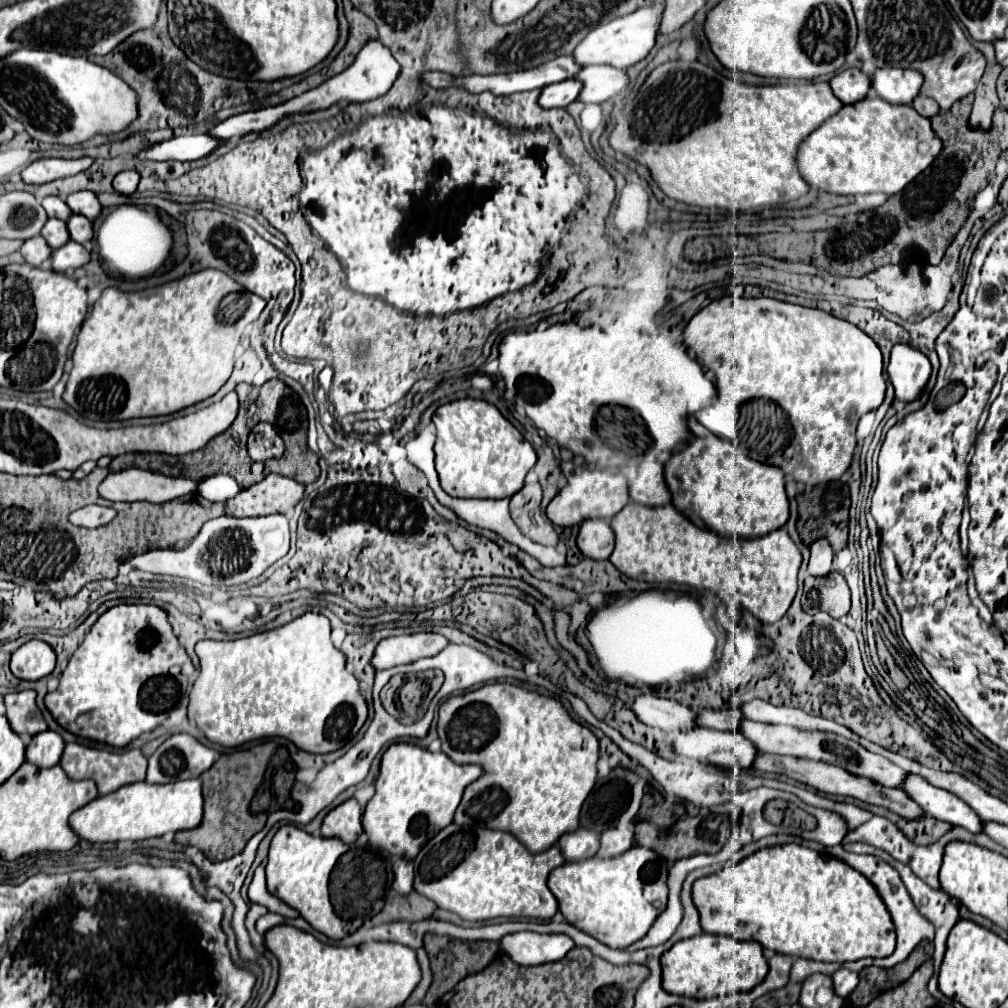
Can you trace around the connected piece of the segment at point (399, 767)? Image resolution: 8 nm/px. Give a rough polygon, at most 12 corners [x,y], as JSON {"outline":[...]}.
{"outline":[[390,744],[362,814],[370,846],[412,860],[452,824],[480,766]]}

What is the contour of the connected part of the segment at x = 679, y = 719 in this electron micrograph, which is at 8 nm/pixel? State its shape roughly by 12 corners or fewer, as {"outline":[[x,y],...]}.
{"outline":[[642,694],[632,710],[664,732],[696,726],[694,712],[676,700]]}

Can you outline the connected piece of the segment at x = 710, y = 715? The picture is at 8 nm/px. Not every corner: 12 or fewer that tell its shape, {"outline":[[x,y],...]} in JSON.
{"outline":[[740,708],[696,710],[698,726],[738,730]]}

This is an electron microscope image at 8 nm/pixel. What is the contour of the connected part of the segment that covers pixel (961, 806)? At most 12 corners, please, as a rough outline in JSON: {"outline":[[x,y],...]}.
{"outline":[[908,774],[904,790],[924,812],[972,834],[980,816],[958,796]]}

